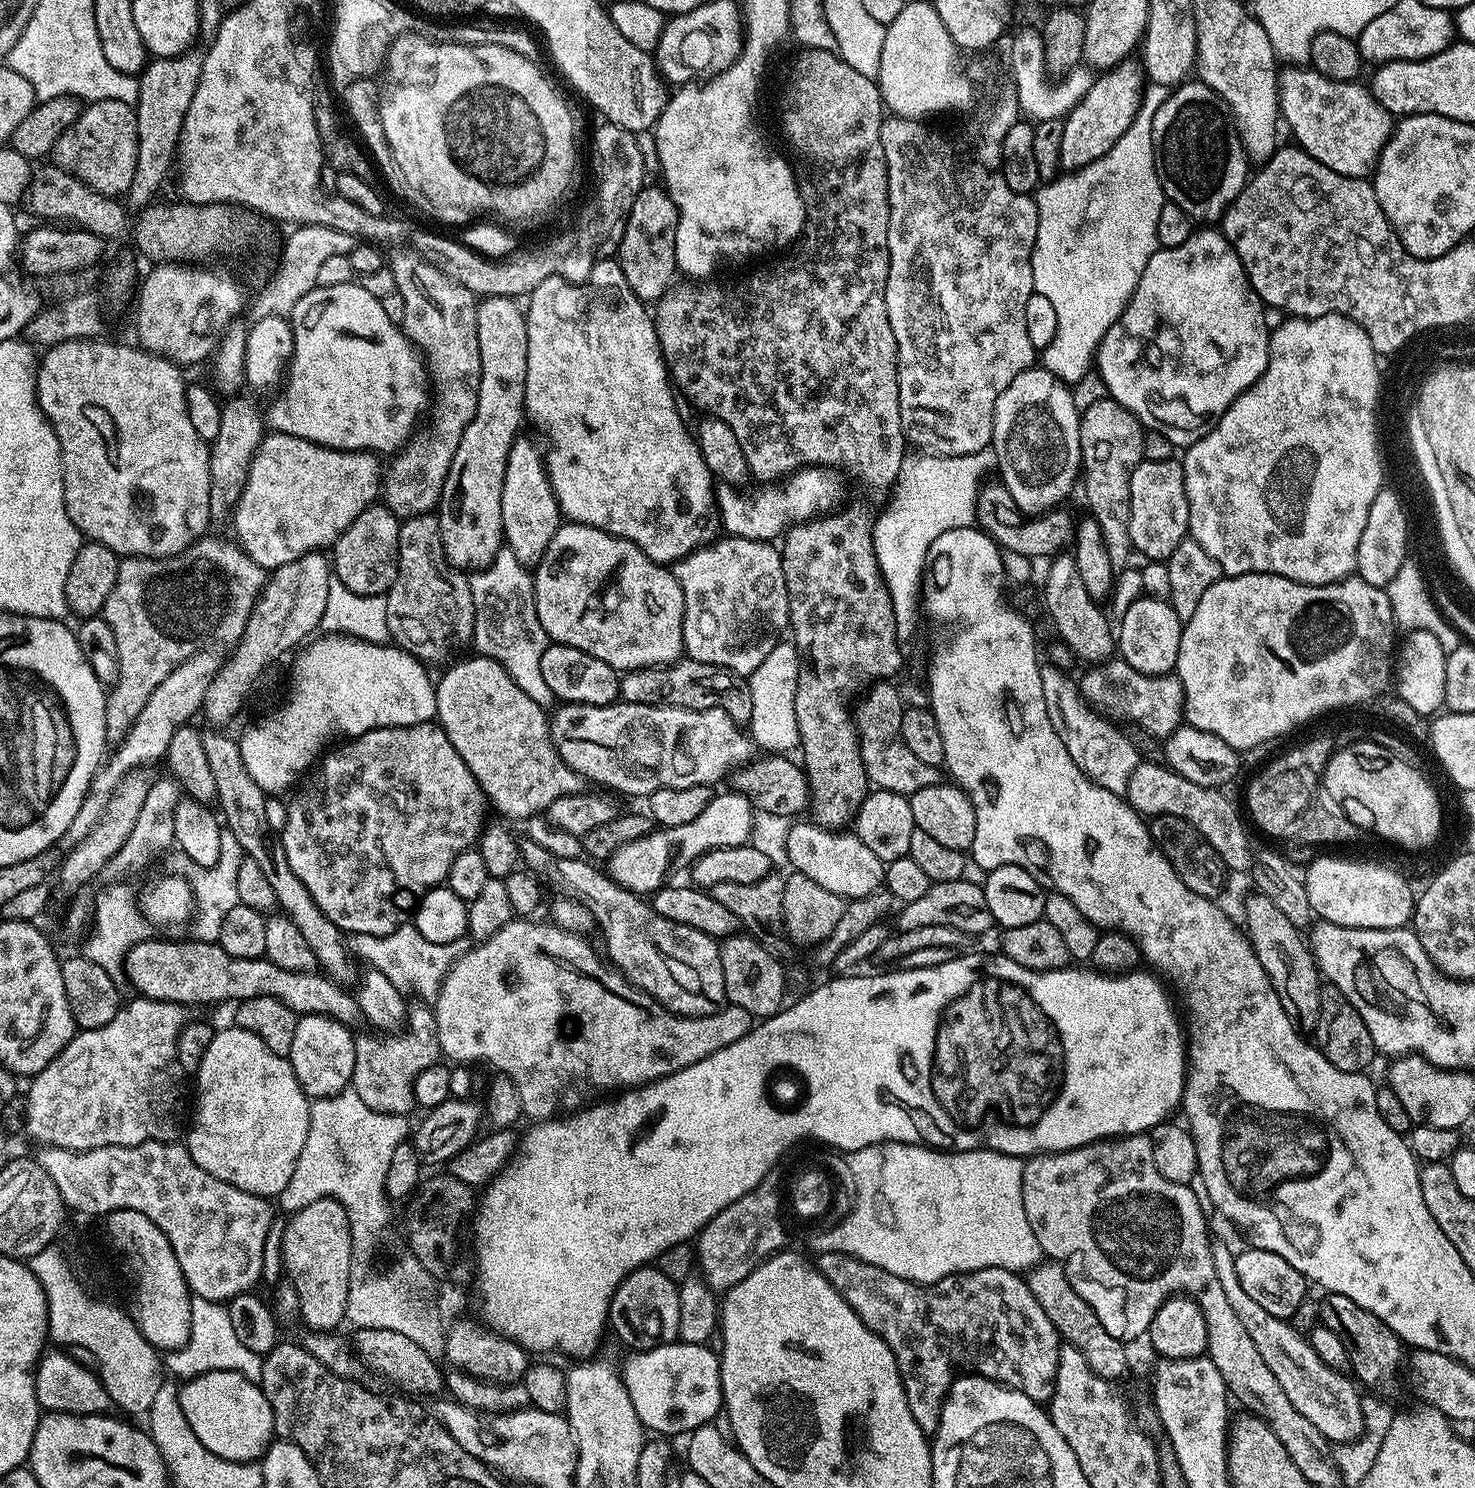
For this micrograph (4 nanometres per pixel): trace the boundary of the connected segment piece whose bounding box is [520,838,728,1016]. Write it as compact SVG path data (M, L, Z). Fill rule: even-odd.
M524 838L520 840L522 864L529 873L549 880L557 888L561 897L582 902L594 914L599 935L604 935L608 943L606 956L609 961L620 960L619 967L626 973L629 981L647 995L652 996L662 1007L678 1016L709 1016L726 1007L728 995L722 982L722 958L720 945L712 937L702 934L702 930L690 930L670 918L662 918L643 895L623 888L608 876L603 867L597 866L591 859L581 858L576 854L554 856L538 842Z

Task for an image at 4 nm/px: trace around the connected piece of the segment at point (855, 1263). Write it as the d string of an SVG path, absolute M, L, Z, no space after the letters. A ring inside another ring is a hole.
M820 1252L817 1257L814 1263L820 1273L836 1287L842 1298L846 1298L864 1325L882 1337L886 1346L890 1346L898 1362L906 1402L910 1402L910 1414L920 1421L925 1433L935 1433L944 1397L961 1374L984 1376L1037 1402L1051 1400L1062 1337L1046 1310L1042 1310L1036 1293L1032 1291L1029 1281L1024 1281L1023 1275L1005 1268L983 1268L948 1276L936 1284L915 1284L913 1280L903 1280L878 1266L870 1266L870 1262L862 1262L841 1252Z

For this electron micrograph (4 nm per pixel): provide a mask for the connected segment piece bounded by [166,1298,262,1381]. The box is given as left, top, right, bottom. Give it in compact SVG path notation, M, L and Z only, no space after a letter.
M193 1299L190 1310L190 1338L181 1348L169 1351L166 1356L166 1368L179 1378L193 1378L203 1372L237 1372L248 1380L259 1381L261 1357L254 1350L246 1350L234 1334L230 1314L223 1303L215 1300Z

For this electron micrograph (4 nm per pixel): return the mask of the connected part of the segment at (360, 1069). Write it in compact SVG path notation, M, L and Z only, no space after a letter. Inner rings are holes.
M424 1024L416 1032L401 1030L395 1034L372 1034L376 1036L356 1036L356 1061L351 1087L358 1092L362 1101L371 1110L388 1115L407 1117L411 1108L417 1107L415 1079L427 1067L438 1060L438 1045L433 1029Z

